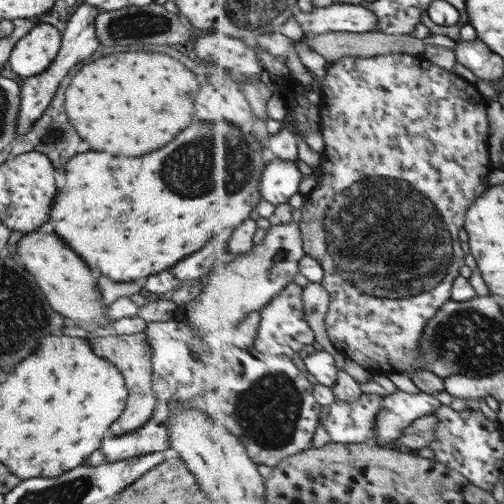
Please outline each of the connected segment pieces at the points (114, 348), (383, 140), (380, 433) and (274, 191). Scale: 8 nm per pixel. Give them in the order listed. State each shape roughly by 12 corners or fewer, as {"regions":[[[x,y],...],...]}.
{"regions":[[[96,333],[95,356],[119,370],[128,397],[108,428],[123,436],[152,418],[151,353],[145,335]],[[425,56],[319,84],[327,333],[421,368],[489,188],[476,84]],[[397,390],[383,399],[369,442],[395,442],[442,406],[436,395]],[[274,158],[262,175],[263,199],[288,204],[303,176],[297,161]]]}

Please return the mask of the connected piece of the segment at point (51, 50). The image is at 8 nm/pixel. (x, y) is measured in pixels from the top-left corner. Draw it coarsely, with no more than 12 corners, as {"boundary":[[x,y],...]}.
{"boundary":[[39,24],[15,42],[9,68],[25,78],[43,72],[61,34]]}

